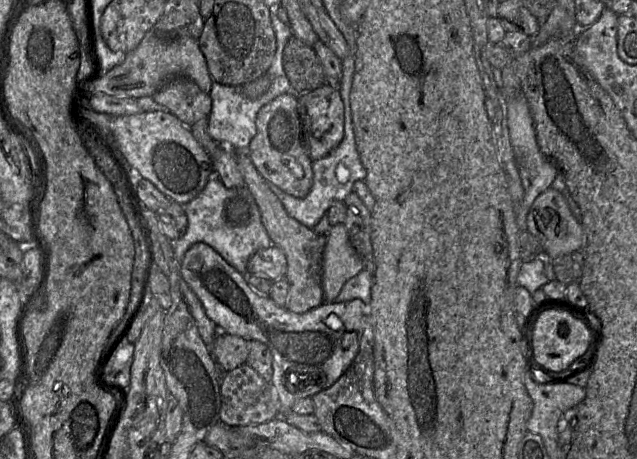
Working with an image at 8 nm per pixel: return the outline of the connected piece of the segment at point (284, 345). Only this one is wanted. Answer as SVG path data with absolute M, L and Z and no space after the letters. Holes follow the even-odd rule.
M197 242L187 250L179 271L219 331L246 340L257 340L269 347L273 357L271 384L278 396L278 416L282 418L292 411L299 399L313 397L331 387L351 366L358 353L363 318L368 310L360 299L341 303L324 302L306 313L293 313L286 307L278 306L270 296L257 293L245 275L204 242ZM289 374L310 379L310 390L291 392L288 387Z

